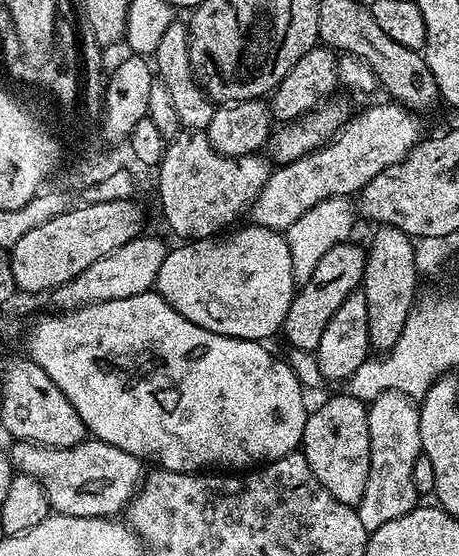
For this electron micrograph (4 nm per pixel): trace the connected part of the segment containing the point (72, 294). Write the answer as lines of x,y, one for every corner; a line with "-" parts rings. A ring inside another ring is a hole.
136,236
130,243
122,243
110,255
102,255
98,263
90,263
82,275
70,279
66,284
58,286
54,297
61,310
79,309
81,305
90,305
94,301
122,299
130,295
147,293
156,284
158,267
162,267
162,259
166,259
169,246
163,245
156,237

